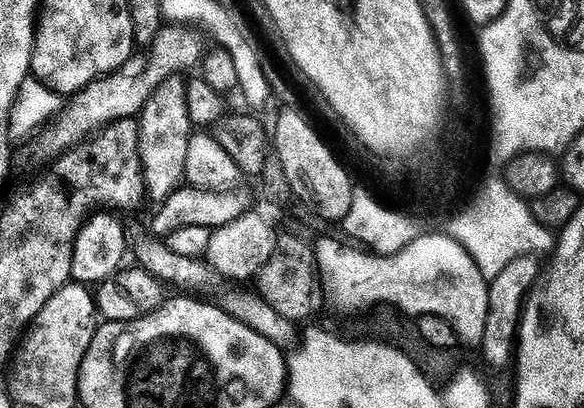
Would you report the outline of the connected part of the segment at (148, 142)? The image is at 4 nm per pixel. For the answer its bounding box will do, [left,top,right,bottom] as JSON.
[139,82,193,205]

